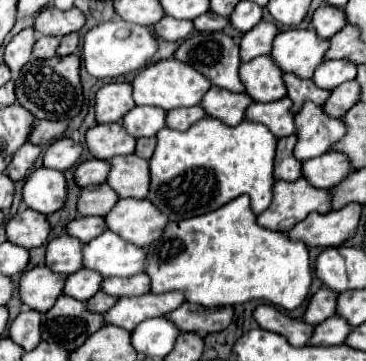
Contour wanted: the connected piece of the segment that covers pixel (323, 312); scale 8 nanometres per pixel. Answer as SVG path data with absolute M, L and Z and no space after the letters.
M321 288L319 292L315 292L313 298L309 300L309 306L307 306L303 320L307 324L317 326L323 320L331 318L335 314L335 298L337 298L337 292L331 292L329 288Z

